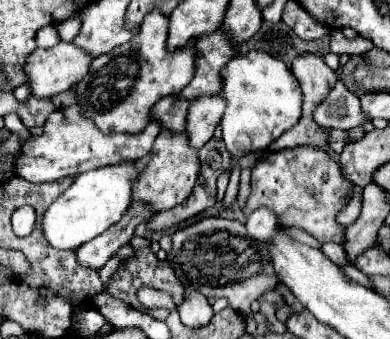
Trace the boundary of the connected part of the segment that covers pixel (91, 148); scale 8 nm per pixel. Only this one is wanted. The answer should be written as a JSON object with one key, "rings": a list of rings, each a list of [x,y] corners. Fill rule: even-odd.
{"rings":[[[74,104],[52,112],[52,116],[48,116],[44,124],[44,134],[30,142],[24,142],[22,158],[16,166],[16,176],[40,184],[54,182],[64,176],[78,176],[100,166],[118,164],[120,160],[138,160],[150,154],[160,130],[160,120],[150,120],[140,134],[104,134],[90,118],[82,114],[82,108]]]}

